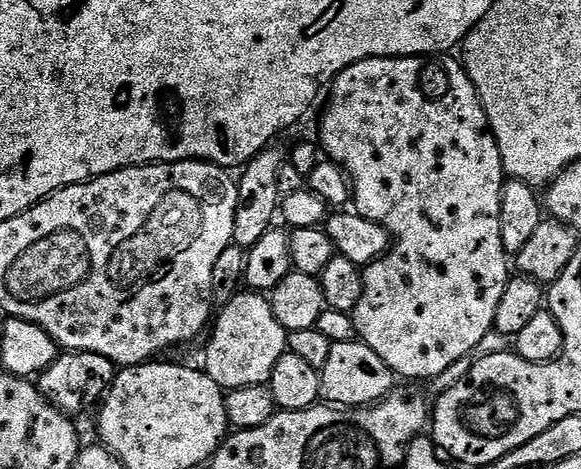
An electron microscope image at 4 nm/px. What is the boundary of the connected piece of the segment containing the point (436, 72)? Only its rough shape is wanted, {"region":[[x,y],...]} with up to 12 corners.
{"region":[[449,54],[332,82],[320,147],[389,251],[357,339],[444,377],[511,275],[503,158]]}

